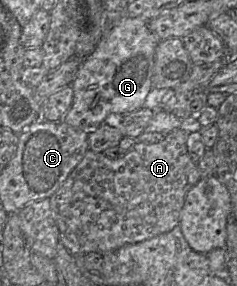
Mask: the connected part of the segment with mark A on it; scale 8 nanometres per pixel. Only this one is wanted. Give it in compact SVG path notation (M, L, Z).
M184 126L173 130L158 143L138 142L118 159L110 159L103 153L88 149L80 163L49 198L59 228L61 246L75 257L89 252L115 251L124 245L169 232L179 225L185 197L201 179L198 166L191 160L187 151L189 133L190 127Z

